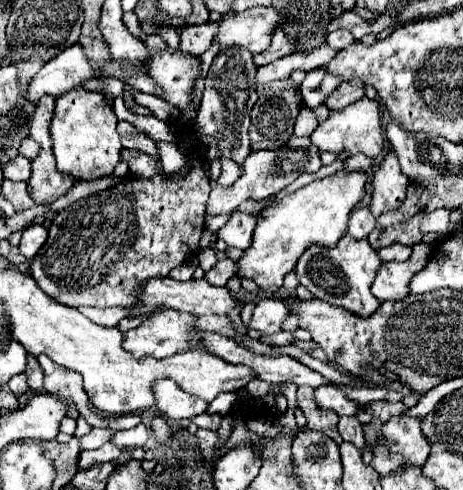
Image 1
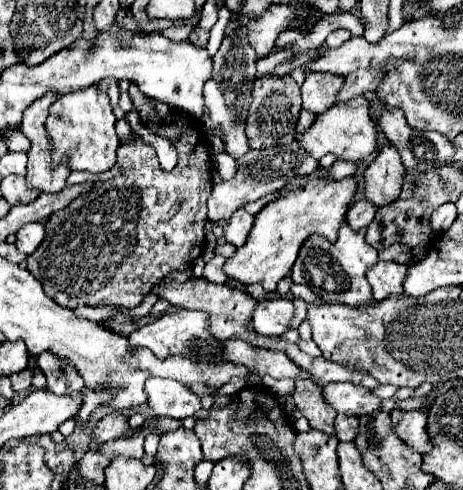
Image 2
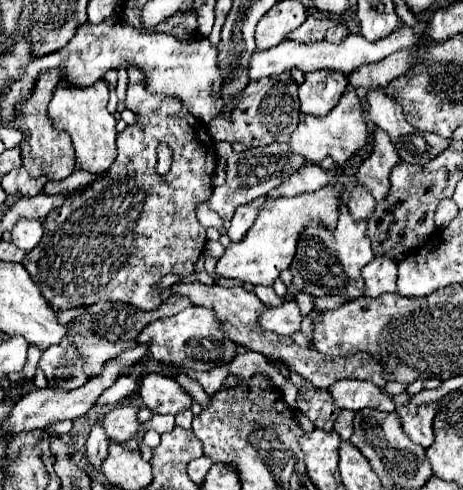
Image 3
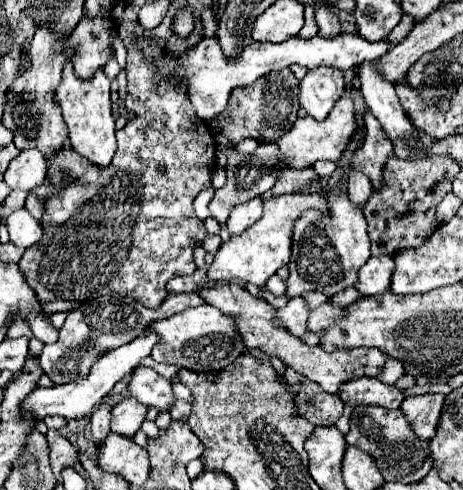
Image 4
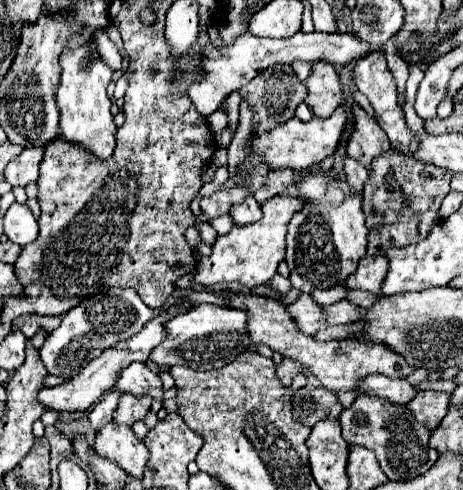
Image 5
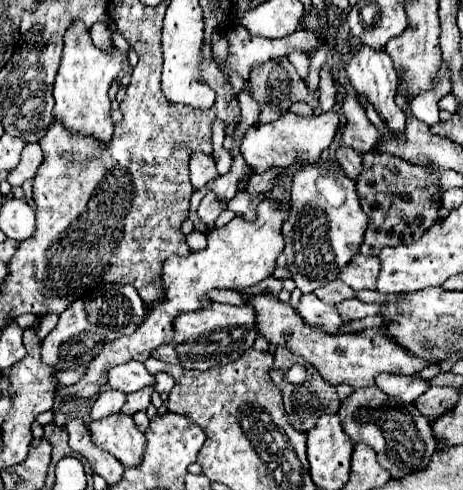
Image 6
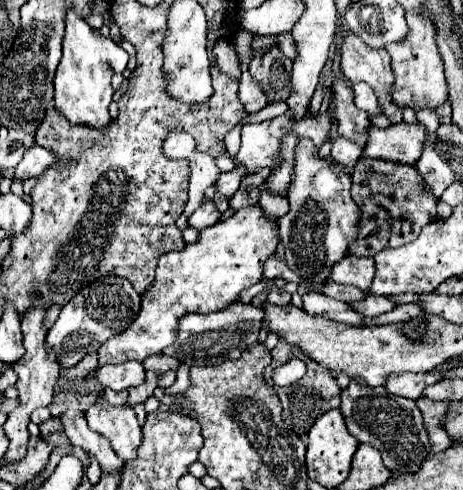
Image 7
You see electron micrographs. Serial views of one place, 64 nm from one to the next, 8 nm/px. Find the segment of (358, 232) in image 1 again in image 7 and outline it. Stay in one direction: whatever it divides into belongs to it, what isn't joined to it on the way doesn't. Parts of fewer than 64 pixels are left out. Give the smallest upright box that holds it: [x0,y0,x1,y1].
[332,136,362,168]

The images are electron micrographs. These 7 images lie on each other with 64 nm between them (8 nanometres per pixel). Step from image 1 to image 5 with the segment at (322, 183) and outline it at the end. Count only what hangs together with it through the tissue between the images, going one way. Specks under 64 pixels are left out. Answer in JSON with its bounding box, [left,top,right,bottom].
[190,196,304,288]

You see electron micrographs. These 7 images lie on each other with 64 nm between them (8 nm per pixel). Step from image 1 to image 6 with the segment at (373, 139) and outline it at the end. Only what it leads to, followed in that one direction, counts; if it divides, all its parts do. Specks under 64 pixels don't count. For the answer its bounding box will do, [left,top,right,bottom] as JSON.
[242,112,340,172]

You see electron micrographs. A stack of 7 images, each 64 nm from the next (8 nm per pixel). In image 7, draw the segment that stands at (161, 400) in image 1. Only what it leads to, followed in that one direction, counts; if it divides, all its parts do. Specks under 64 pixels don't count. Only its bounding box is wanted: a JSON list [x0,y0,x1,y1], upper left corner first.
[96,362,146,392]

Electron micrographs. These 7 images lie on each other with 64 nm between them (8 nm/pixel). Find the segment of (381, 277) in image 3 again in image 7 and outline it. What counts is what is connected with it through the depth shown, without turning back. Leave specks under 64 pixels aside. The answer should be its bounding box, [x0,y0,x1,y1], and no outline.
[330,256,376,292]

